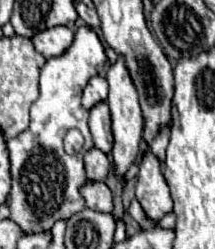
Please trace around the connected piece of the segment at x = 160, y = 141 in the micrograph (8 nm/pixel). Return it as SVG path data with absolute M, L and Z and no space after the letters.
M165 125L163 129L161 129L161 133L153 139L153 143L151 143L151 151L153 151L153 155L163 163L165 161L165 149L167 149L167 143L169 143L169 127Z

